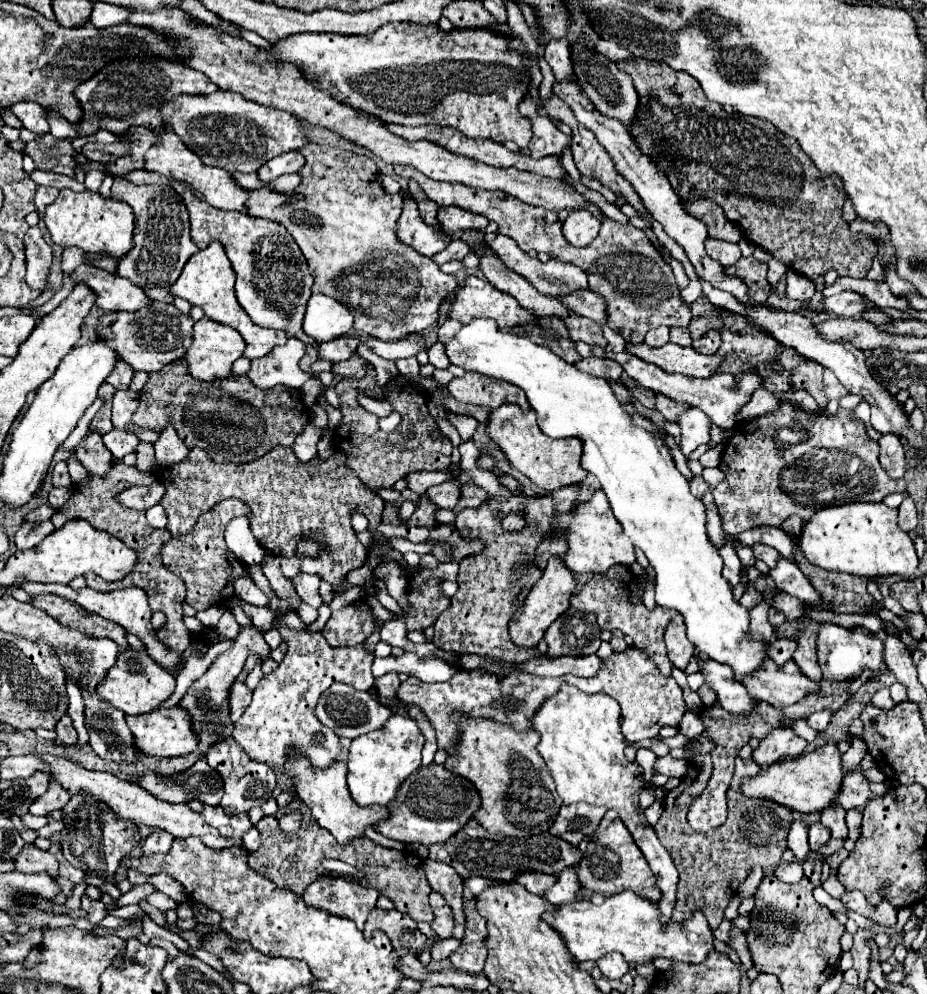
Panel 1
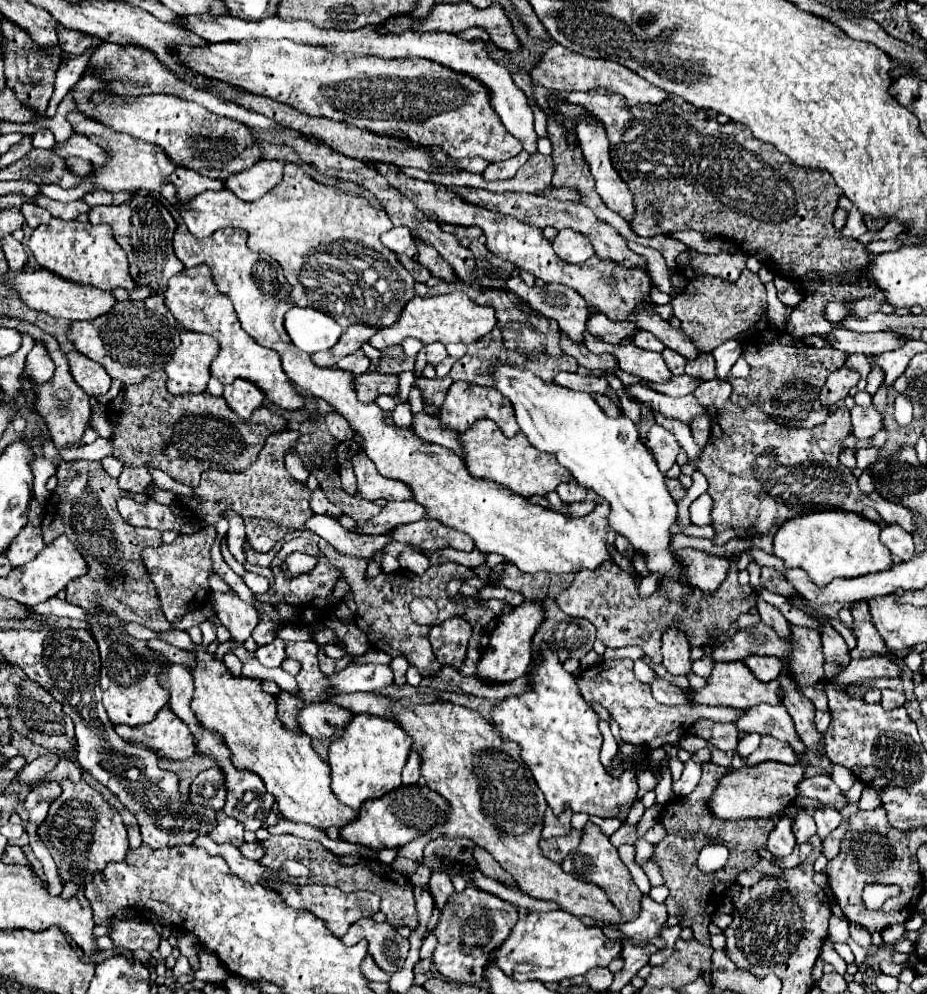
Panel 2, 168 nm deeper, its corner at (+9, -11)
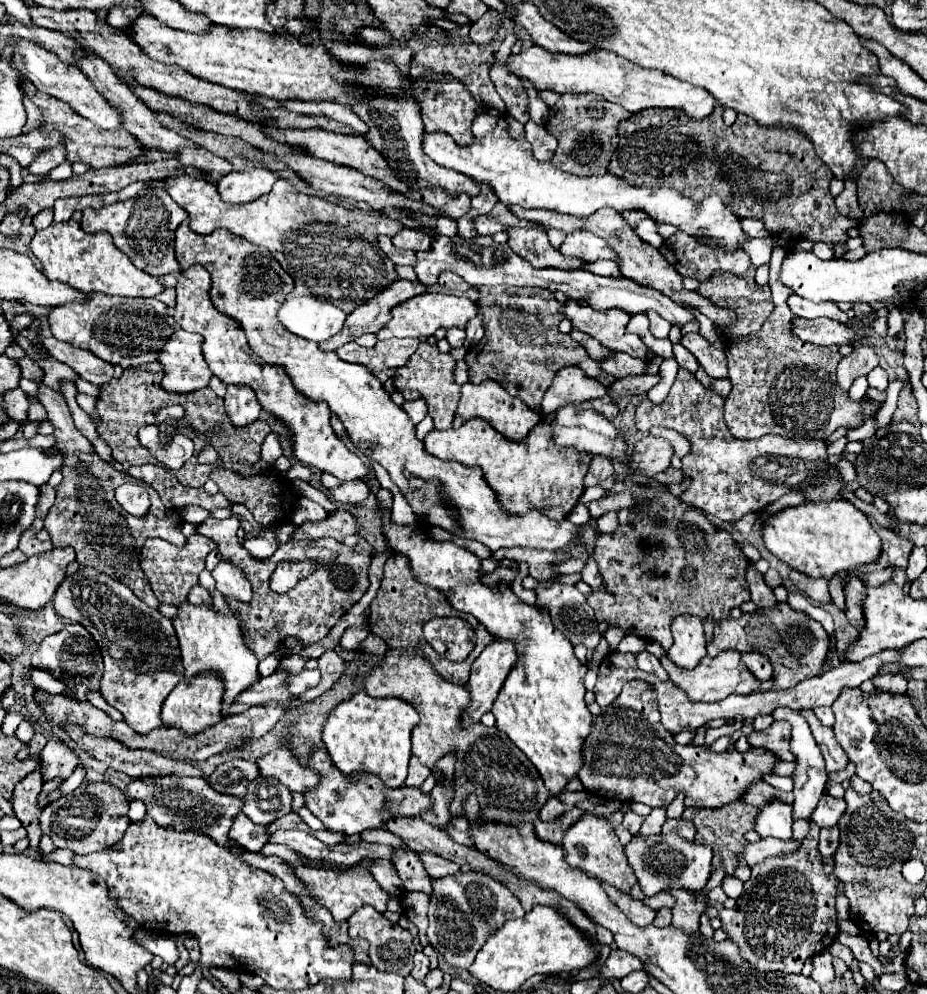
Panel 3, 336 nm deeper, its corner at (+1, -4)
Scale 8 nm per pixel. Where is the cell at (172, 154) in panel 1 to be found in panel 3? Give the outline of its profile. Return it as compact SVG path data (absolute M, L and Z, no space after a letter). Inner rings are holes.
M21 78L21 84L23 84L25 92L29 94L29 98L43 112L43 132L59 130L67 136L65 150L67 150L69 162L83 162L89 168L111 168L111 166L121 166L121 164L127 164L129 160L135 160L135 158L143 156L141 142L133 134L129 134L127 130L123 130L123 128L117 128L117 130L99 128L99 126L91 124L87 118L79 116L77 112L71 112L69 104L63 104L63 100L55 100L53 96L47 96L47 94L39 92L27 78Z

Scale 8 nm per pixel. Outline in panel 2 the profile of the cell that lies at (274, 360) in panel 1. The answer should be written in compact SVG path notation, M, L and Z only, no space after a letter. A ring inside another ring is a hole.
M237 379L235 383L223 387L223 399L227 401L229 409L235 411L241 419L249 419L251 413L261 407L263 393L253 383Z

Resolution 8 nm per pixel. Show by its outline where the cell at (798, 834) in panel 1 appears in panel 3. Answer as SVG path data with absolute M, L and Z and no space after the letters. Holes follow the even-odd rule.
M771 802L761 808L755 830L761 834L761 838L773 836L773 838L781 838L781 840L791 840L793 838L791 812L793 812L793 808L789 804Z

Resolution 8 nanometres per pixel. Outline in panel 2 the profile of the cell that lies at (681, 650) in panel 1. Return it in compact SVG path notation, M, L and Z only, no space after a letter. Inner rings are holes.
M665 629L663 633L663 665L671 675L687 675L691 669L691 647L683 631Z

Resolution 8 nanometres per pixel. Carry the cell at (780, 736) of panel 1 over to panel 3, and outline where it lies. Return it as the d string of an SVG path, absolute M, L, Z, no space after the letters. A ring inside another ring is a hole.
M773 722L767 730L753 730L749 734L749 744L753 748L765 748L771 750L779 760L791 762L795 760L795 754L789 748L791 742L791 726L787 722Z

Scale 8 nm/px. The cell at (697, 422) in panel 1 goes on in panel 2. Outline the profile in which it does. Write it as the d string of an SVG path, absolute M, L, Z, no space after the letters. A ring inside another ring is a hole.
M655 423L649 429L649 433L643 437L643 443L647 443L647 449L655 457L659 471L667 473L671 469L671 465L675 465L675 457L679 453L679 443L667 429L663 429L661 425Z

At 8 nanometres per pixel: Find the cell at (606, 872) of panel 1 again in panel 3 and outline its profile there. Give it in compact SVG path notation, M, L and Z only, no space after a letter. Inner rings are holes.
M583 814L579 818L579 822L565 832L561 846L563 846L563 852L565 852L565 862L569 866L579 868L579 870L603 880L603 882L609 882L617 890L629 894L631 898L637 898L637 900L645 902L653 910L659 910L661 906L673 908L673 904L675 904L673 896L667 896L667 894L643 896L643 890L639 888L639 882L635 880L635 872L631 872L631 866L627 864L627 856L623 852L623 846L619 844L619 838L617 838L613 826L605 818L597 818L593 814Z

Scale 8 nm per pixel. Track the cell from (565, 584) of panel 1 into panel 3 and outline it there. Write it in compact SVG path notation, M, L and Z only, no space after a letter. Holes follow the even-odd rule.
M493 640L471 664L469 692L471 706L463 714L463 722L477 722L491 710L503 680L507 680L511 668L519 662L519 652L511 640Z

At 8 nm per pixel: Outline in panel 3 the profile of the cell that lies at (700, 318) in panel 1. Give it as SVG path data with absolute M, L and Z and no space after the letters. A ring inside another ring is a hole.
M713 272L711 278L707 278L705 282L701 282L697 290L699 290L701 296L705 296L707 300L711 300L715 306L735 310L737 320L723 330L723 336L725 338L743 338L743 336L747 336L751 332L757 332L763 326L763 322L767 320L767 316L775 308L773 306L773 300L771 300L769 286L767 284L765 286L759 286L753 280L753 274L749 274L747 278L743 278L743 276L735 276L731 272Z

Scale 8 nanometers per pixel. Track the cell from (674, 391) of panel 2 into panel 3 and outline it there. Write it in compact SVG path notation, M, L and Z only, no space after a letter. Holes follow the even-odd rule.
M641 374L641 376L629 376L623 380L613 382L613 390L617 394L647 394L655 384L659 384L661 376L659 374Z

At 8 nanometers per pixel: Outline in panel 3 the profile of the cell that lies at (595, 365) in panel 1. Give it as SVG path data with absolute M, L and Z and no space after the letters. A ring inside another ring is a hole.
M579 366L561 368L543 396L541 412L555 412L567 402L585 402L591 398L601 398L607 394L607 384L589 378Z

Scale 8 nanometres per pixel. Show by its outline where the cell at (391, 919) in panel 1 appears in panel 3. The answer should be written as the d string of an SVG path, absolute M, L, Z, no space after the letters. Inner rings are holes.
M363 906L359 908L349 920L349 936L351 938L365 938L371 948L369 948L369 956L375 968L383 970L383 972L395 972L401 976L409 976L411 968L413 968L413 956L415 956L415 944L413 944L413 936L401 928L399 924L389 922L383 914L375 912L375 908L371 906Z

